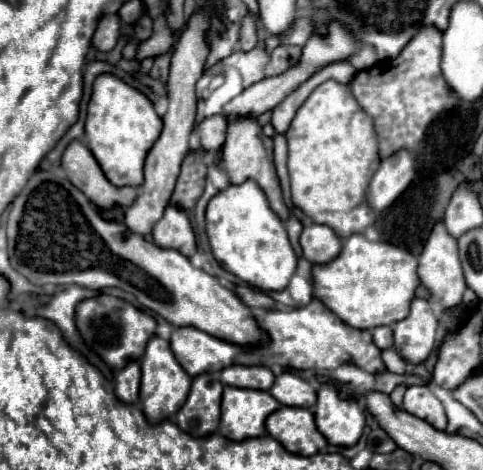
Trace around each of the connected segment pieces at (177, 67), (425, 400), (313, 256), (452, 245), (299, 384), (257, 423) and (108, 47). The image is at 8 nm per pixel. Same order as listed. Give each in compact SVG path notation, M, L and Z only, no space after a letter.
M200 13L192 15L188 21L188 29L182 33L180 41L176 43L172 65L170 65L170 77L168 77L168 111L162 117L164 129L154 143L154 147L148 151L146 163L144 163L144 185L140 187L138 199L124 209L124 223L132 233L146 235L152 231L154 223L162 217L164 209L170 203L170 195L174 191L182 159L188 153L188 139L194 129L194 117L196 117L196 91L194 85L204 73L204 61L206 61L206 41L202 41L202 29L206 29L206 17Z
M410 385L404 393L404 411L430 423L432 427L446 429L446 413L438 397L426 385Z
M310 223L302 229L300 247L304 251L304 257L310 263L322 263L322 261L330 261L330 257L338 255L342 241L328 225Z
M436 223L436 227L432 229L432 233L426 241L426 247L418 259L418 277L420 277L420 283L428 289L430 299L438 301L444 309L452 309L462 303L466 283L464 283L464 275L462 275L462 267L460 267L460 259L458 259L458 245L456 245L454 237L450 237L446 233L444 223Z
M284 371L280 377L276 377L270 393L282 403L282 405L290 405L290 407L314 407L316 403L316 391L314 387L300 379L298 375Z
M226 385L222 395L222 419L218 433L230 437L232 441L262 437L266 433L266 417L278 407L280 403L270 397L268 391Z
M116 13L102 17L92 37L92 45L98 51L112 51L120 39L120 27L122 27L122 19Z

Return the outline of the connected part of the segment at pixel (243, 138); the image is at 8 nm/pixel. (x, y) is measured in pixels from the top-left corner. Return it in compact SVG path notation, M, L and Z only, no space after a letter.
M234 121L234 125L228 125L226 131L226 141L222 145L222 161L220 161L222 171L228 175L228 181L232 185L244 183L246 179L252 179L260 185L260 189L266 193L268 203L272 211L284 221L288 217L288 209L282 201L276 169L274 169L274 159L272 159L272 139L266 139L262 135L262 129L258 121Z

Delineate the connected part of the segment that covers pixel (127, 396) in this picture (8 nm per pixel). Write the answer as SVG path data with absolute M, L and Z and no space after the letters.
M130 361L116 375L116 393L118 393L118 399L124 403L138 403L138 395L140 395L140 363L138 361Z

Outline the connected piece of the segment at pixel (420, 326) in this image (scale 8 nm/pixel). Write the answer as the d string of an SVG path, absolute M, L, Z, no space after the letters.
M412 299L406 319L394 323L394 349L408 363L424 363L434 349L438 321L426 299Z

